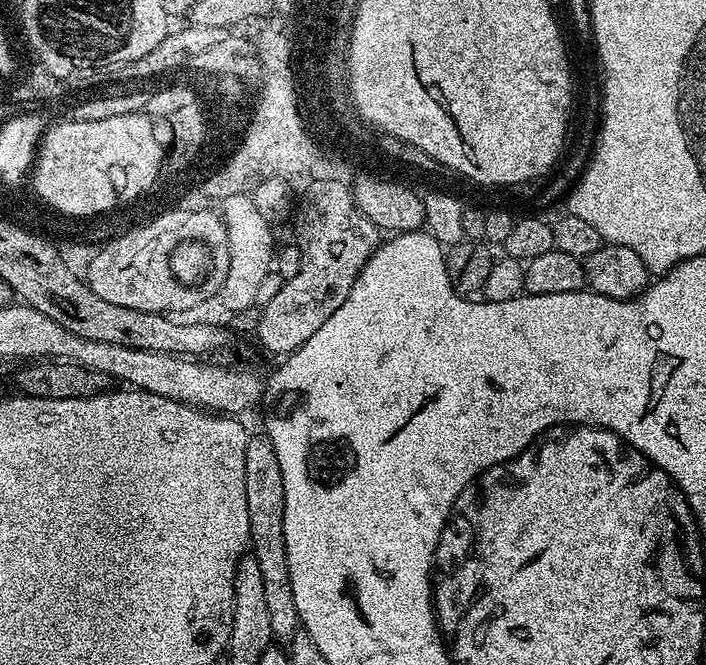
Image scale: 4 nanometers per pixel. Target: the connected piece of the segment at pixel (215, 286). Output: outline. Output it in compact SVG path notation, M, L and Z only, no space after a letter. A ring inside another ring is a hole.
M212 208L202 209L200 215L187 210L172 212L171 215L164 216L164 220L156 220L156 224L151 227L122 232L107 251L92 256L89 261L86 283L98 298L133 310L165 314L188 312L191 308L206 303L211 296L213 299L219 293L222 282L226 280L228 235L219 211Z

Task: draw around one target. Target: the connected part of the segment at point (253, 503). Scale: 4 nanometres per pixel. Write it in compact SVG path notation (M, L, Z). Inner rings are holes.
M259 434L249 435L248 445L246 446L246 510L250 510L250 545L251 555L257 558L265 558L264 556L276 556L283 558L286 554L286 534L284 533L284 515L286 514L286 490L282 490L282 469L278 466L278 454L274 454L274 446L268 441L267 435Z

